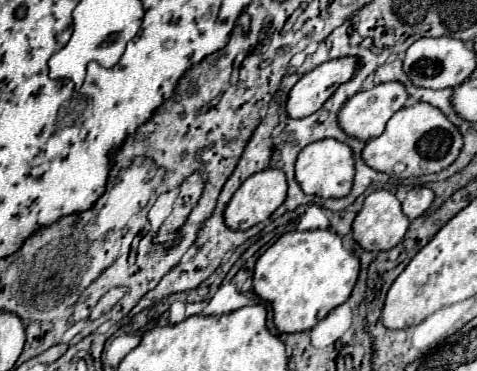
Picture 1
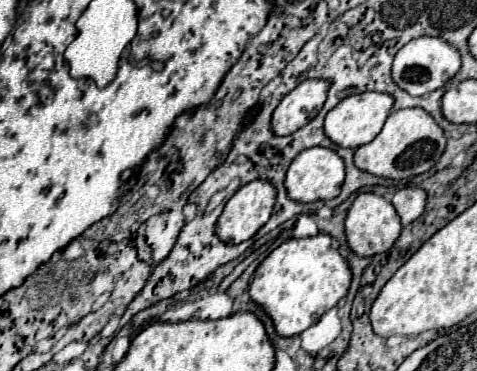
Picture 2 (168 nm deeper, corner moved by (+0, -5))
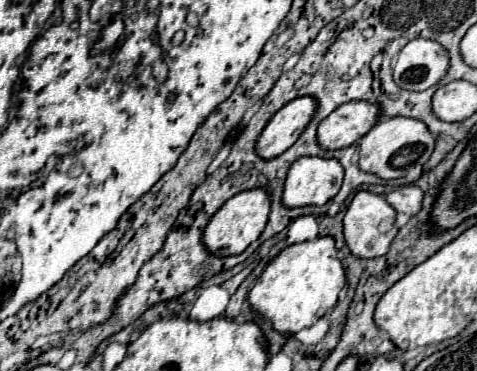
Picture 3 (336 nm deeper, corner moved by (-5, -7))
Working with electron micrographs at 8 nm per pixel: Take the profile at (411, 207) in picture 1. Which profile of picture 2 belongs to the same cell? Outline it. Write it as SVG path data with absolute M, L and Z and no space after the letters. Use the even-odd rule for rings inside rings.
M406 186L406 188L400 188L394 198L392 198L392 204L402 220L404 226L408 226L410 222L414 222L422 212L424 212L424 206L426 206L426 192L422 188L416 188L416 186Z

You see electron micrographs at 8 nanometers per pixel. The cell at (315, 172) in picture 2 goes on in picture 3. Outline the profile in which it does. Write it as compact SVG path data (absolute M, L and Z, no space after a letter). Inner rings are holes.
M301 156L287 172L283 204L297 206L323 206L329 202L343 184L343 166L335 158Z

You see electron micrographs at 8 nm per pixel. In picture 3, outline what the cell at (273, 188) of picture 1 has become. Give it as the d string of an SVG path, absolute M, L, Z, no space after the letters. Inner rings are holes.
M253 188L253 190L245 190L245 192L235 194L209 220L205 234L203 234L203 242L205 242L207 250L217 256L241 254L251 242L255 242L261 236L261 232L269 220L269 212L271 212L269 208L271 208L271 196L267 192L263 192L263 188Z

